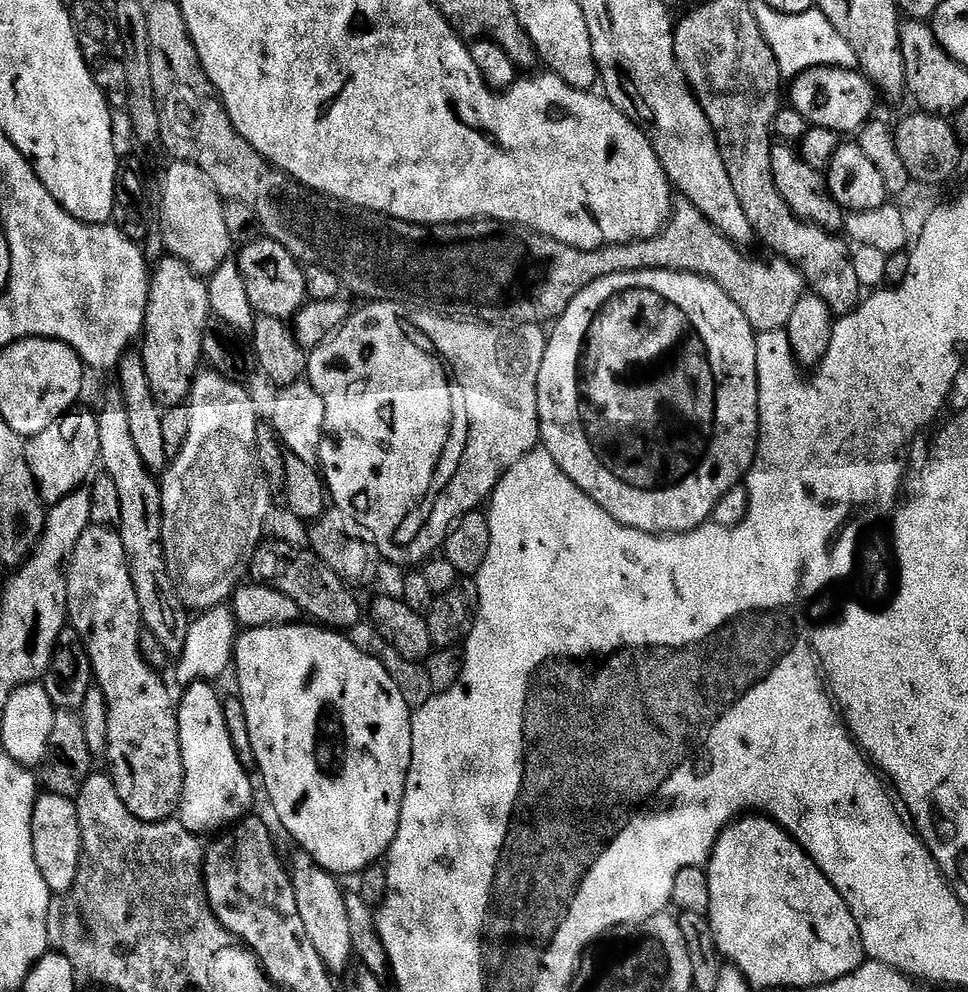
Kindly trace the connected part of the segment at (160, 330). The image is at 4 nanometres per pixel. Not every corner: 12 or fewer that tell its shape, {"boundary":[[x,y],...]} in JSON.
{"boundary":[[165,255],[142,333],[157,404],[183,405],[204,355],[205,277]]}

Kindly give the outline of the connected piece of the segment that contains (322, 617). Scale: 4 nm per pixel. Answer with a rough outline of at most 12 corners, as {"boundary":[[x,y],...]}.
{"boundary":[[265,539],[250,576],[325,628],[360,620],[357,593],[309,547]]}

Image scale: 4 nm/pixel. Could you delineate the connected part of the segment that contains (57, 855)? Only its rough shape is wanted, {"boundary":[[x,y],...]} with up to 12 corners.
{"boundary":[[37,795],[34,862],[54,894],[76,885],[82,850],[75,799]]}

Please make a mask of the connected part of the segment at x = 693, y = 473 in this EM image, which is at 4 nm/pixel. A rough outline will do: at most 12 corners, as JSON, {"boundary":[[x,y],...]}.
{"boundary":[[613,274],[555,321],[543,451],[622,526],[712,520],[760,439],[713,280]]}

